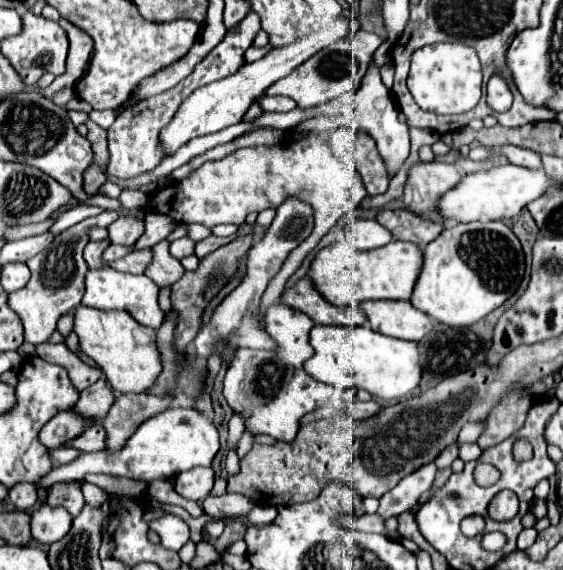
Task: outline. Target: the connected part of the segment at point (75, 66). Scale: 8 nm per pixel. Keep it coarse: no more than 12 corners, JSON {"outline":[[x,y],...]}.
{"outline":[[67,19],[59,25],[67,31],[71,59],[67,71],[47,89],[35,89],[53,97],[73,87],[89,63],[93,39]]}

